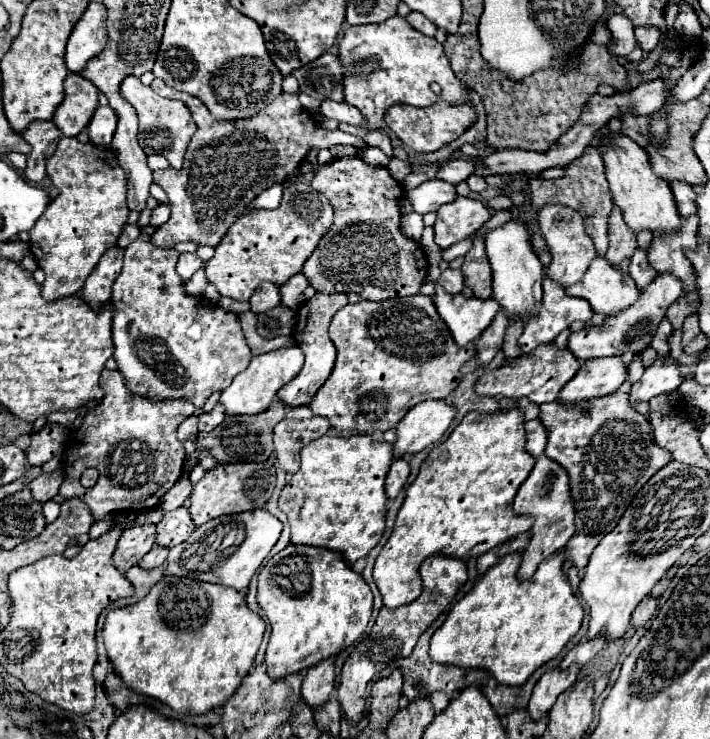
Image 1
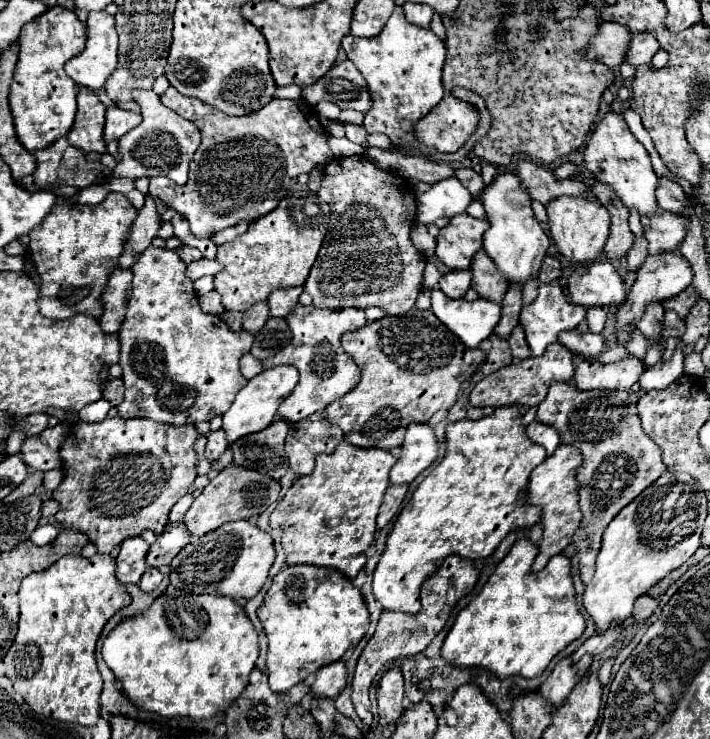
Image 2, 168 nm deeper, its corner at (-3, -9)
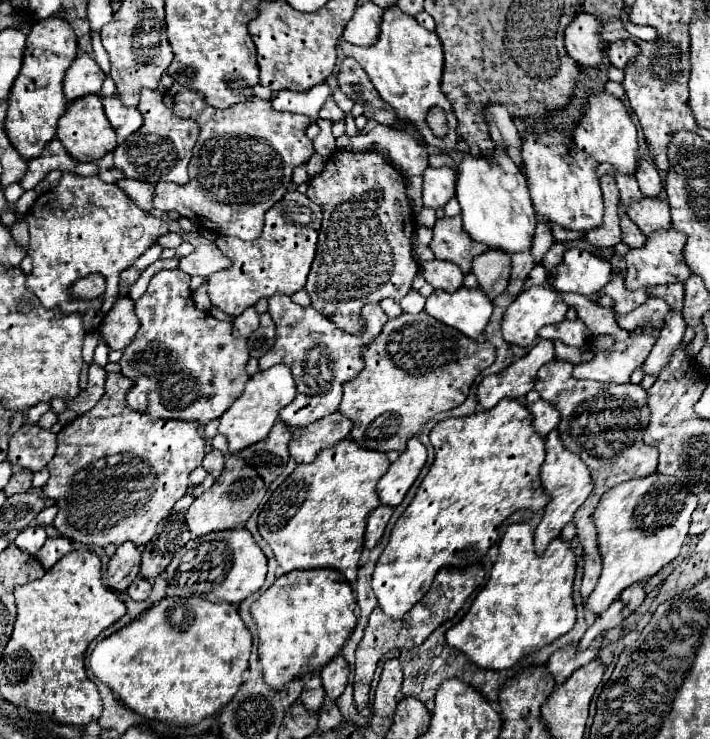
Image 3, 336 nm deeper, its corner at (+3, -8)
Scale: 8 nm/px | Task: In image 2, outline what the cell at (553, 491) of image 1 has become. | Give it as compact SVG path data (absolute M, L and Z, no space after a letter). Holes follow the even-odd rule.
M559 445L553 455L549 455L537 469L533 469L531 479L529 479L529 491L527 491L527 503L541 507L541 525L543 525L543 539L539 543L539 553L535 557L535 563L531 571L541 571L547 561L553 555L559 555L569 543L571 543L571 533L581 523L581 511L579 511L579 483L575 479L575 469L581 463L581 453L575 447L569 445Z

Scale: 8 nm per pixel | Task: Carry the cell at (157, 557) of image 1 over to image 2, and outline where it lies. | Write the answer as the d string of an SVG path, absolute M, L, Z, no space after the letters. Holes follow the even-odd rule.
M147 567L147 571L143 573L143 577L141 577L141 581L139 581L139 587L149 593L149 591L153 591L153 589L161 583L161 579L163 579L163 573L161 573L159 569Z

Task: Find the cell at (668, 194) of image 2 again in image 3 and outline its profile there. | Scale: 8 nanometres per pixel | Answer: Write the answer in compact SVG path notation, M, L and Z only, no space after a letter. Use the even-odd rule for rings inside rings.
M639 158L639 164L637 164L637 168L635 168L635 178L637 178L639 188L641 188L641 192L643 192L645 196L655 198L655 196L661 194L663 184L661 184L661 178L659 178L657 168L655 168L651 162Z

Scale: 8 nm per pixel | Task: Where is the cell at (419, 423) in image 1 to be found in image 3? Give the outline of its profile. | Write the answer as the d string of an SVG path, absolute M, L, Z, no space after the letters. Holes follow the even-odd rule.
M411 438L407 444L407 450L399 456L395 464L387 470L387 474L377 484L377 496L383 506L399 506L417 480L423 464L427 460L427 450L419 442L419 438Z

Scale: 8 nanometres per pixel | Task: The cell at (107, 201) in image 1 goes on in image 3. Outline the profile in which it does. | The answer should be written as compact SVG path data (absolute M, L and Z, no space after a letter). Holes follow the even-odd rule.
M63 172L57 188L51 190L49 196L47 192L41 194L27 214L31 236L29 256L33 260L33 270L27 276L27 288L45 308L83 314L85 330L95 332L115 304L121 272L145 254L159 236L169 232L167 220L143 212L121 188L103 182L97 174L77 176L75 172ZM93 272L99 272L105 278L105 294L95 300L71 298L71 286L75 280Z

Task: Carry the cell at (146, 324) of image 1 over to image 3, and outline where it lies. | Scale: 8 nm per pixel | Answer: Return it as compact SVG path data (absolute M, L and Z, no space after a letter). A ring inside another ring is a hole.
M179 268L161 270L151 278L147 292L135 302L135 314L141 320L141 328L135 340L123 350L123 358L119 362L121 374L125 374L133 382L133 388L127 394L129 408L153 418L175 418L197 422L201 426L223 416L223 412L245 390L245 384L249 380L245 372L245 366L249 362L247 338L235 338L231 334L231 320L217 320L211 312L199 310L193 304L189 276Z

